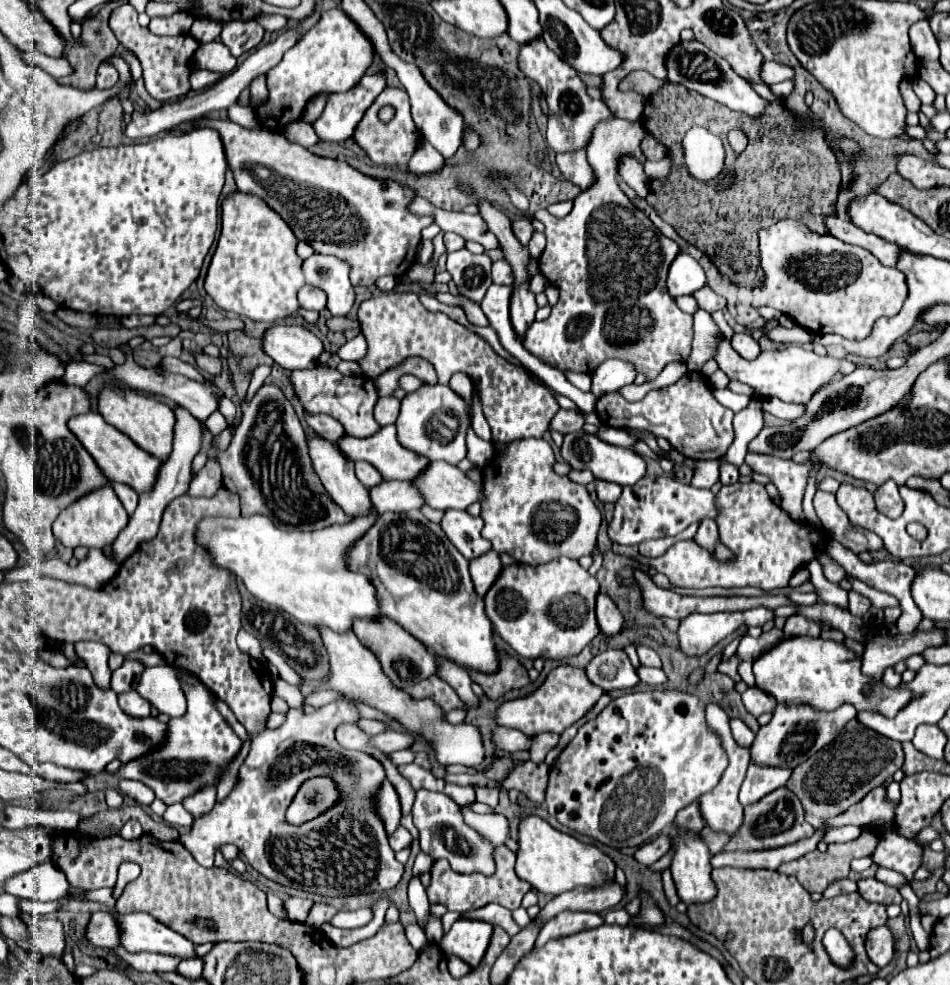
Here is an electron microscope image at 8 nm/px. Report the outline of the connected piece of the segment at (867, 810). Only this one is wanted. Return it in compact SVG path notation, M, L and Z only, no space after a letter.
M879 786L875 790L871 790L861 802L853 804L847 812L843 812L841 816L825 822L825 826L829 824L837 824L837 826L843 826L843 824L857 824L857 826L863 826L863 824L869 824L873 820L885 820L889 826L893 826L895 822L895 810L897 810L897 804L891 804L887 802L887 790L885 786Z

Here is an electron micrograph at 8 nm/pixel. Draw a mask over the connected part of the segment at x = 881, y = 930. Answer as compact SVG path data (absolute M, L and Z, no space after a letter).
M877 926L871 928L865 940L865 950L871 958L871 962L875 962L879 968L883 968L891 956L893 956L893 936L889 932L887 926Z

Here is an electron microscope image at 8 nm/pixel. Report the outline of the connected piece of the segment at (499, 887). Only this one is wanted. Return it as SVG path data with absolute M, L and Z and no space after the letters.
M499 846L495 848L493 876L485 876L481 872L459 874L449 866L447 860L435 860L431 866L431 884L427 886L427 896L429 896L429 904L443 904L447 910L455 910L455 912L481 908L489 902L497 902L509 910L515 910L521 906L521 898L525 896L527 890L531 890L531 884L527 884L515 874L515 854L507 846Z

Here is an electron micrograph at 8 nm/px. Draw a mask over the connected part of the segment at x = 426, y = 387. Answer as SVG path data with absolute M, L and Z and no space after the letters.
M423 384L419 390L405 394L395 426L401 446L429 460L445 460L449 464L457 464L467 454L465 436L469 428L469 408L467 402L449 386Z

